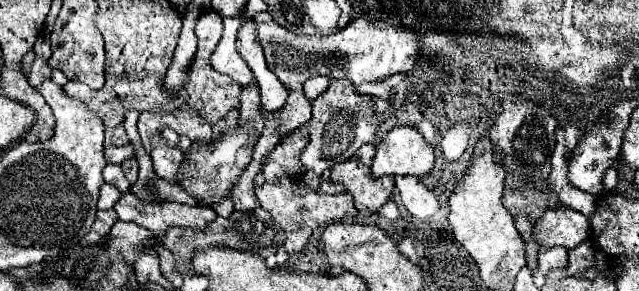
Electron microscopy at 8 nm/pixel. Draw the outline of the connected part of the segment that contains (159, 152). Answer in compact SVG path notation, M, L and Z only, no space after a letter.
M159 135L153 139L153 151L151 151L151 159L153 159L153 169L157 173L157 177L165 179L167 183L177 183L177 173L179 167L183 163L183 153L181 149L171 149L165 139Z

